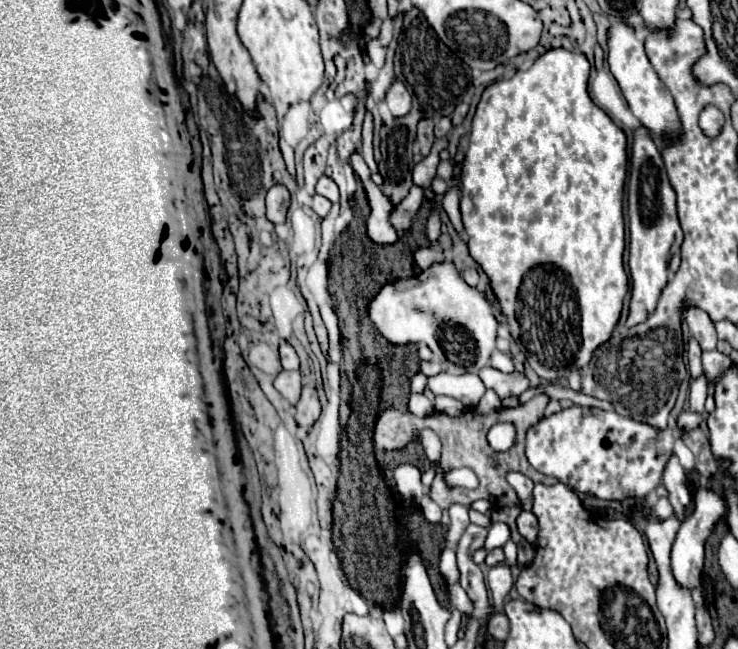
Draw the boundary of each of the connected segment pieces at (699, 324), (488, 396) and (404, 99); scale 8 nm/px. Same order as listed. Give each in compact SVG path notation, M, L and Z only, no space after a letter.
M691 307L687 309L685 313L685 321L691 329L691 335L697 339L697 343L701 345L703 351L709 351L709 349L715 349L717 345L717 333L715 333L715 327L713 327L713 321L709 319L709 315L697 307Z
M492 389L486 390L483 399L481 399L479 405L477 405L477 409L479 409L481 413L491 413L491 411L497 411L499 407L501 407L501 399L499 399L496 393L493 393Z
M393 81L391 87L387 89L385 103L387 103L389 111L393 113L393 117L403 117L411 109L411 95L401 81Z

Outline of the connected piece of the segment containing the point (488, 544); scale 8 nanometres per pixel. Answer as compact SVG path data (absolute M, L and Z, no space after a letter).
M493 523L493 527L489 529L489 535L485 539L483 549L485 551L491 551L491 549L497 549L497 547L503 547L509 539L511 539L509 527L505 523Z

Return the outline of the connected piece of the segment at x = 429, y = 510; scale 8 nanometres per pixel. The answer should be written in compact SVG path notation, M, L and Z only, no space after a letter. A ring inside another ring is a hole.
M425 493L423 499L421 499L421 511L423 511L423 515L429 523L439 523L441 521L441 507L429 497L429 493Z

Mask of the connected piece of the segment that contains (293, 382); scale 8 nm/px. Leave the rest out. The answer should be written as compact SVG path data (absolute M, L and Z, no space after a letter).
M281 371L275 377L275 389L291 403L295 405L301 395L301 375L299 371Z

